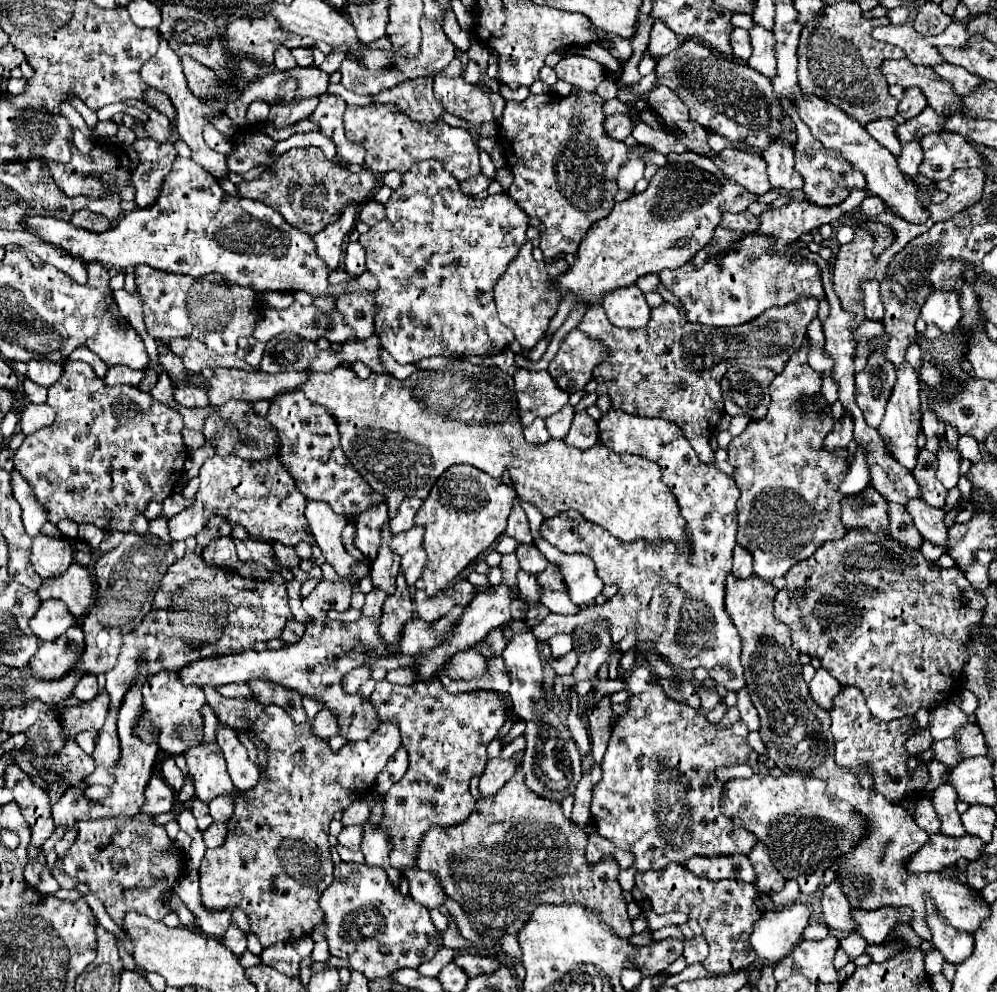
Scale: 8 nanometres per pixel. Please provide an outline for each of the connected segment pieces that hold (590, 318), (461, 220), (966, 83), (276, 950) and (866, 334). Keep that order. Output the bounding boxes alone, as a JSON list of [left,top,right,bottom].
[[578,298,818,462],[360,162,530,364],[934,62,980,96],[260,942,300,976],[856,318,886,342]]

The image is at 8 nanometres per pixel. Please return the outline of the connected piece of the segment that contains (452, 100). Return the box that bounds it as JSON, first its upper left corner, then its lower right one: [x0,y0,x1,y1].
[434,58,494,142]

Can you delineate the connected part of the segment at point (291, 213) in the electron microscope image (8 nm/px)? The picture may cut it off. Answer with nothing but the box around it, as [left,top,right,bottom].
[236,148,376,234]

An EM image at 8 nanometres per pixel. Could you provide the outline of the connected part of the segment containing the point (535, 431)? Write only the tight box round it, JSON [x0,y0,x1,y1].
[524,418,550,444]

